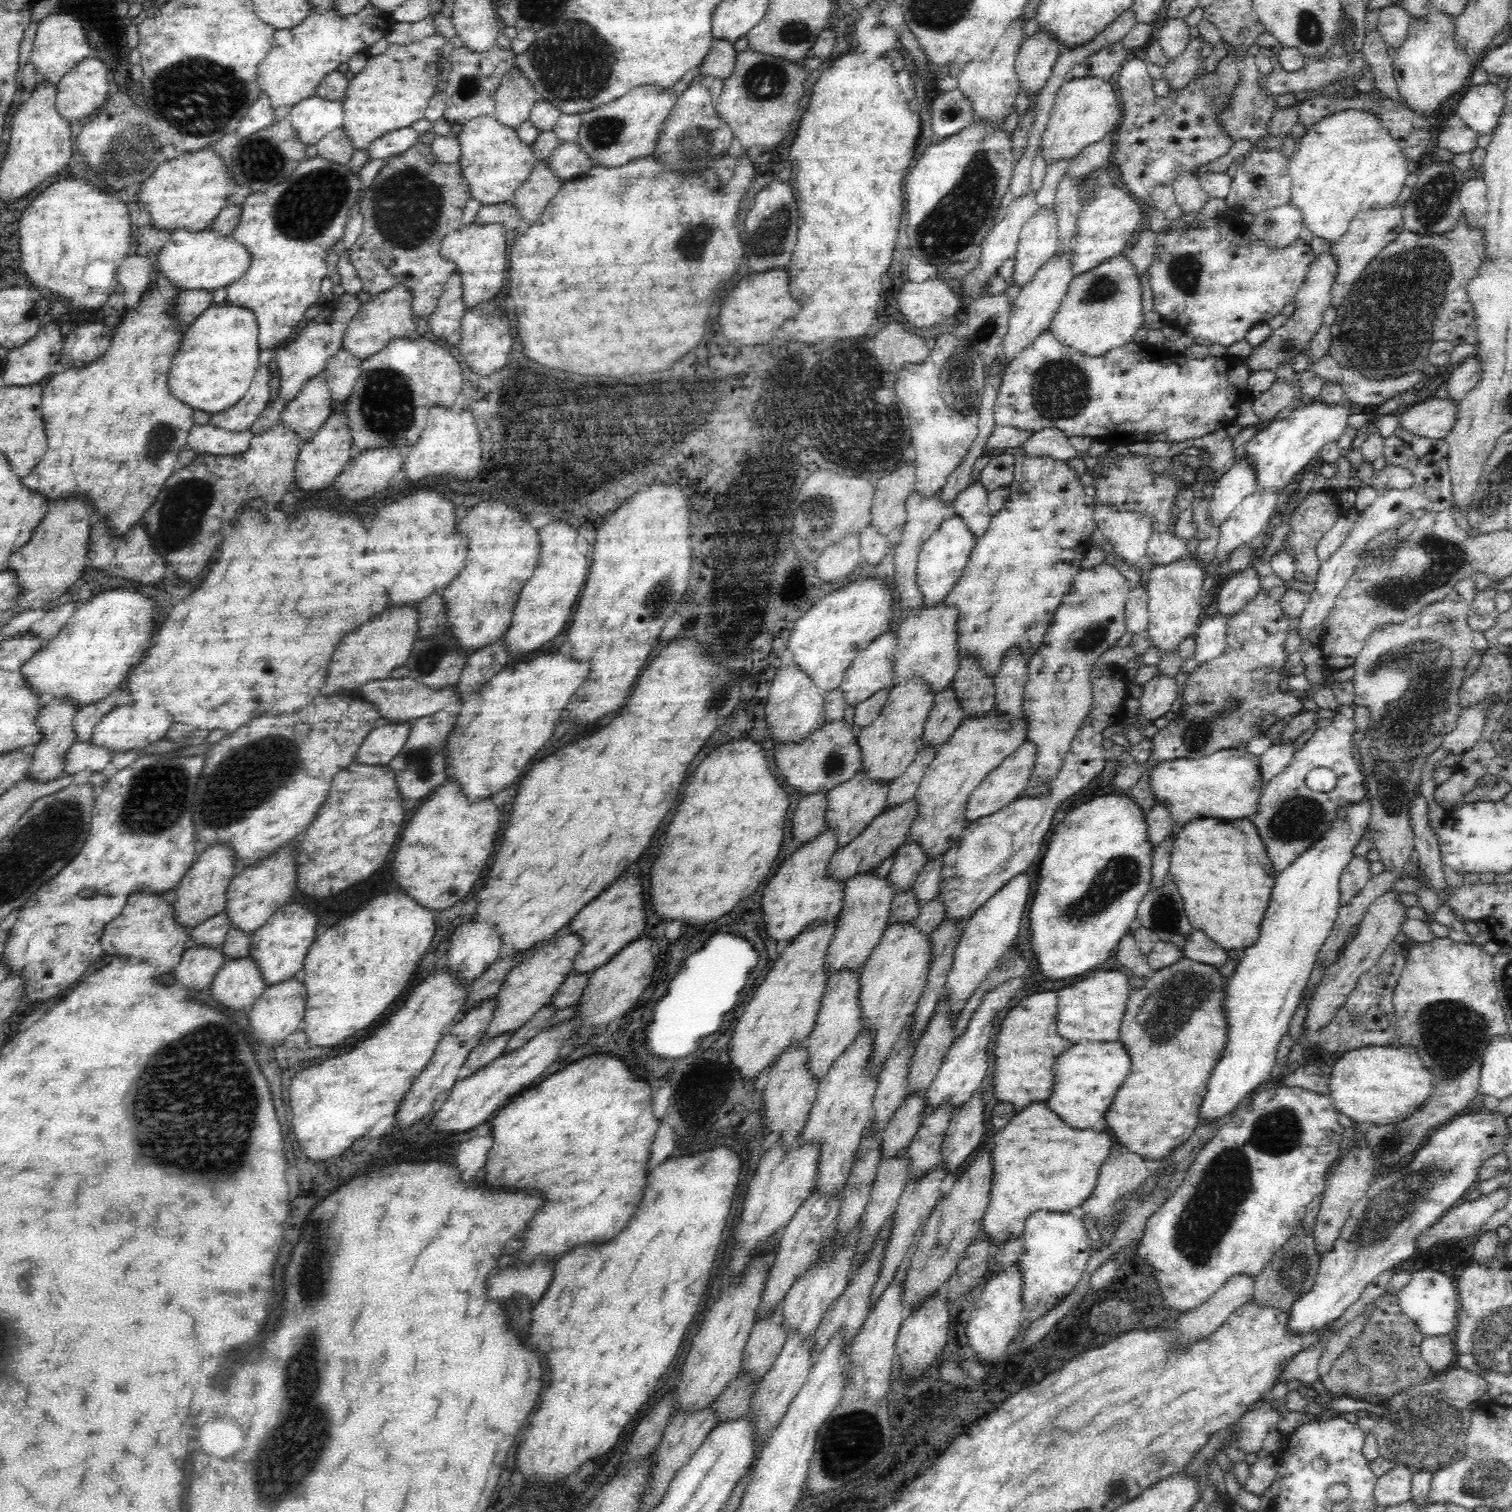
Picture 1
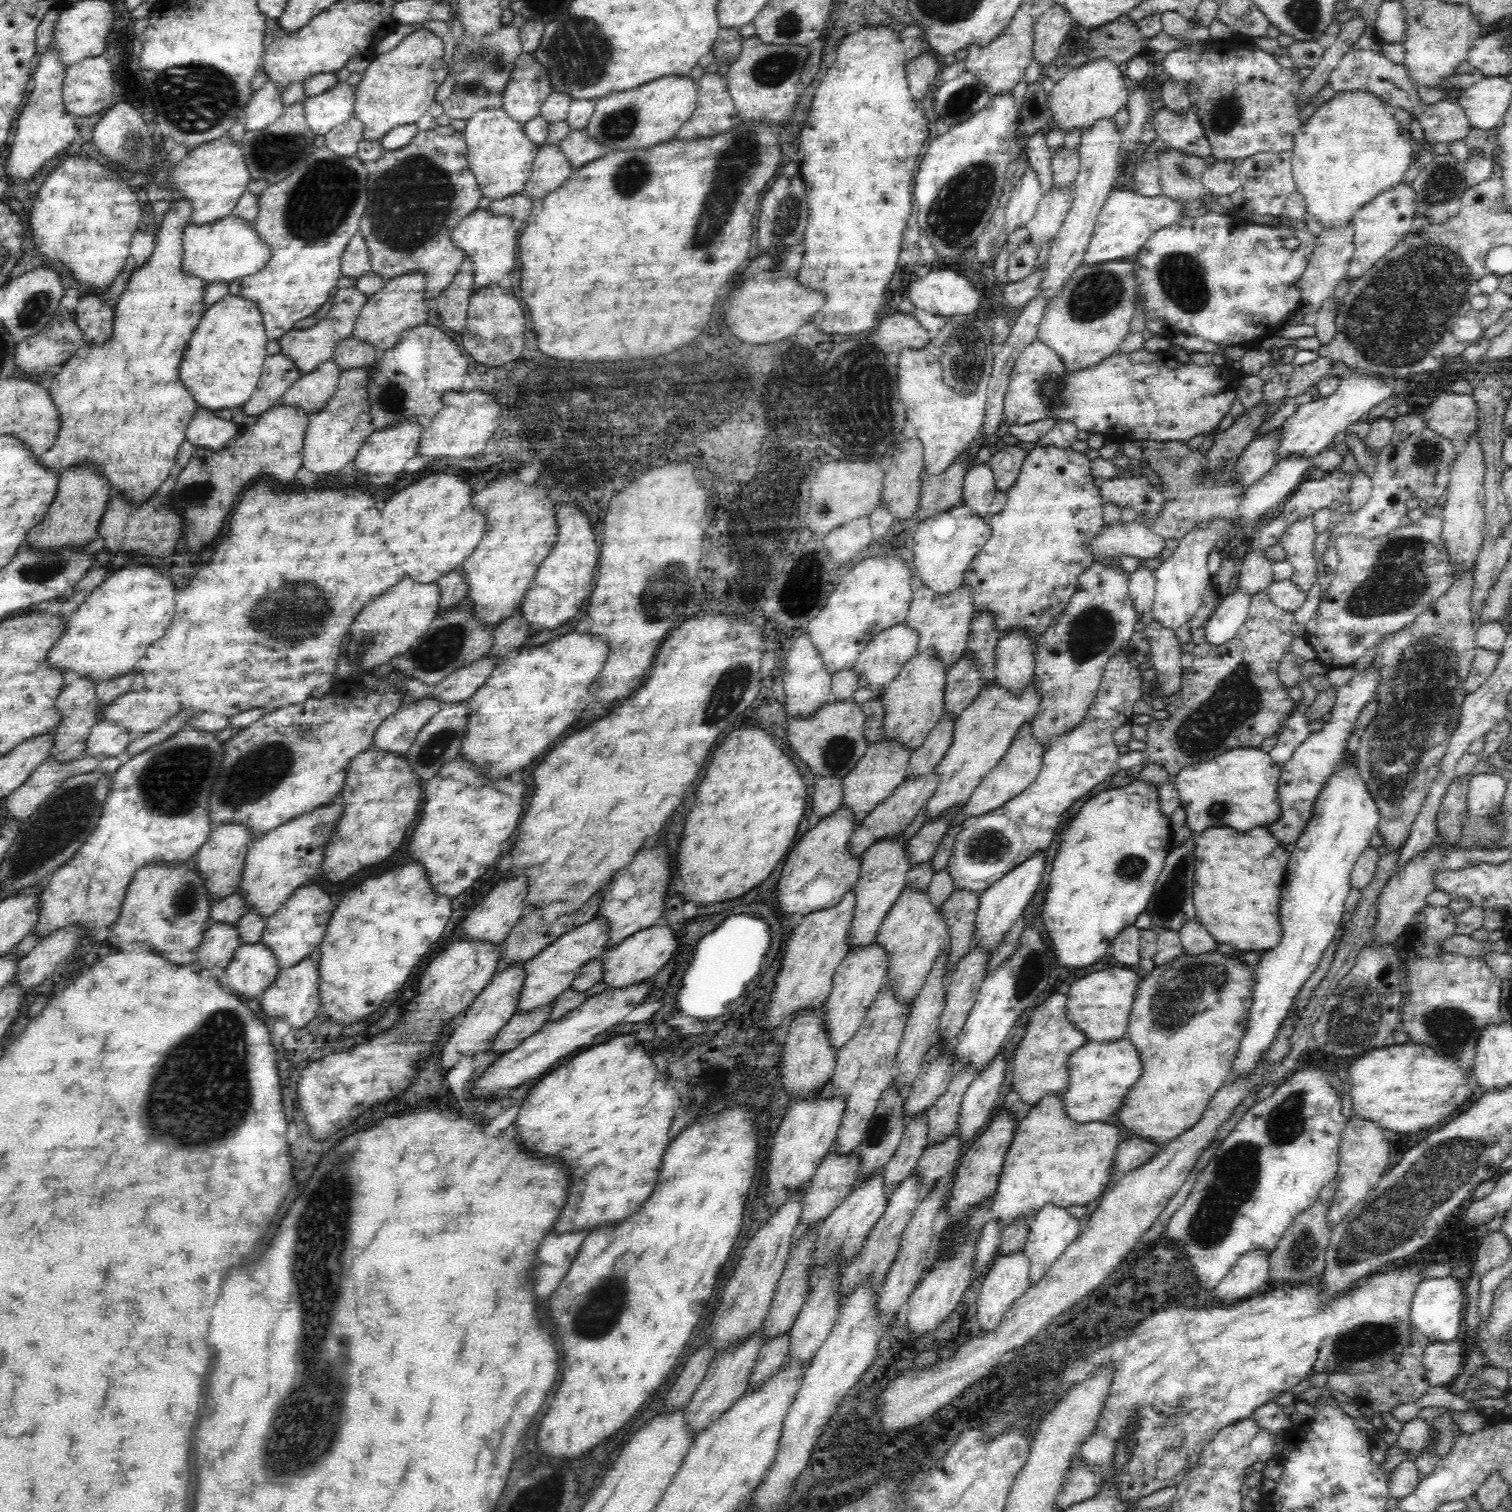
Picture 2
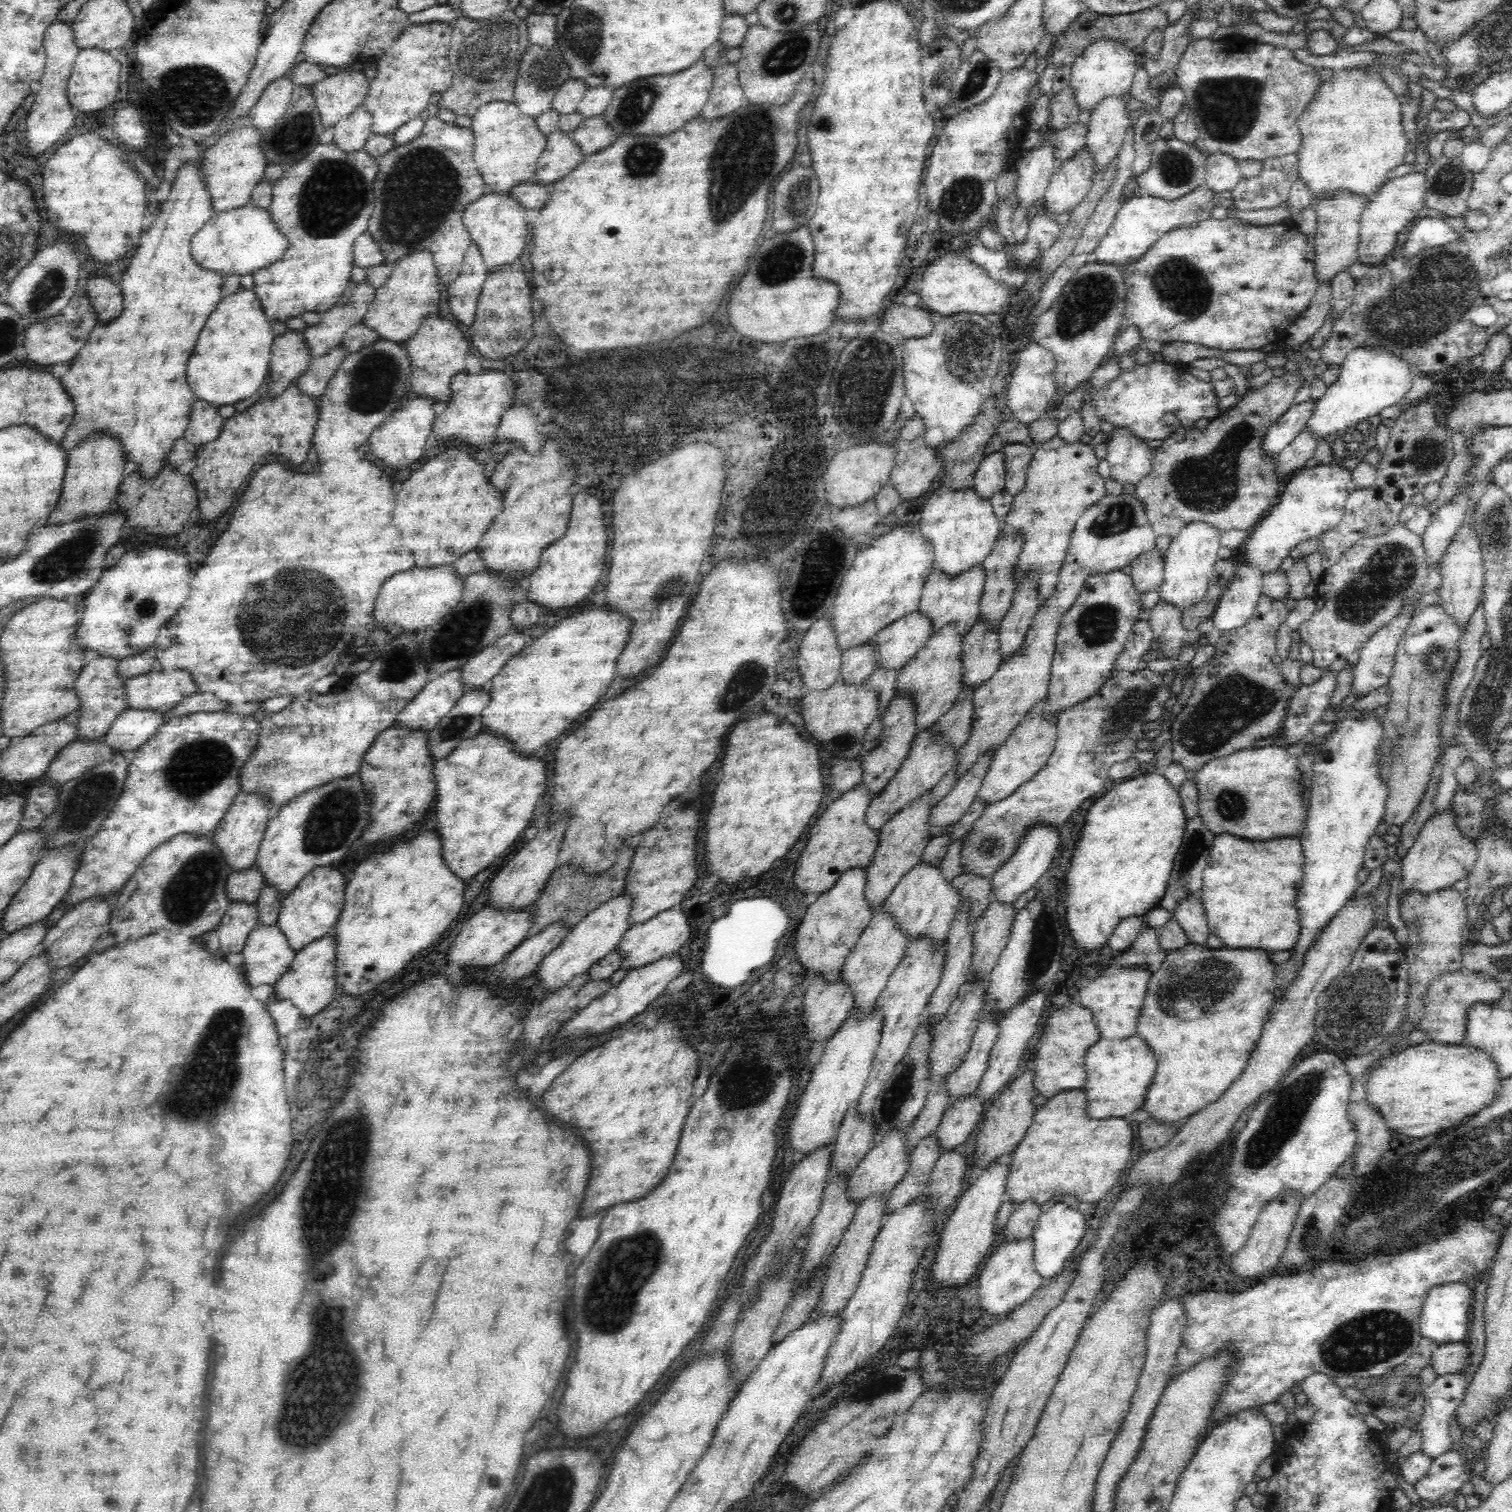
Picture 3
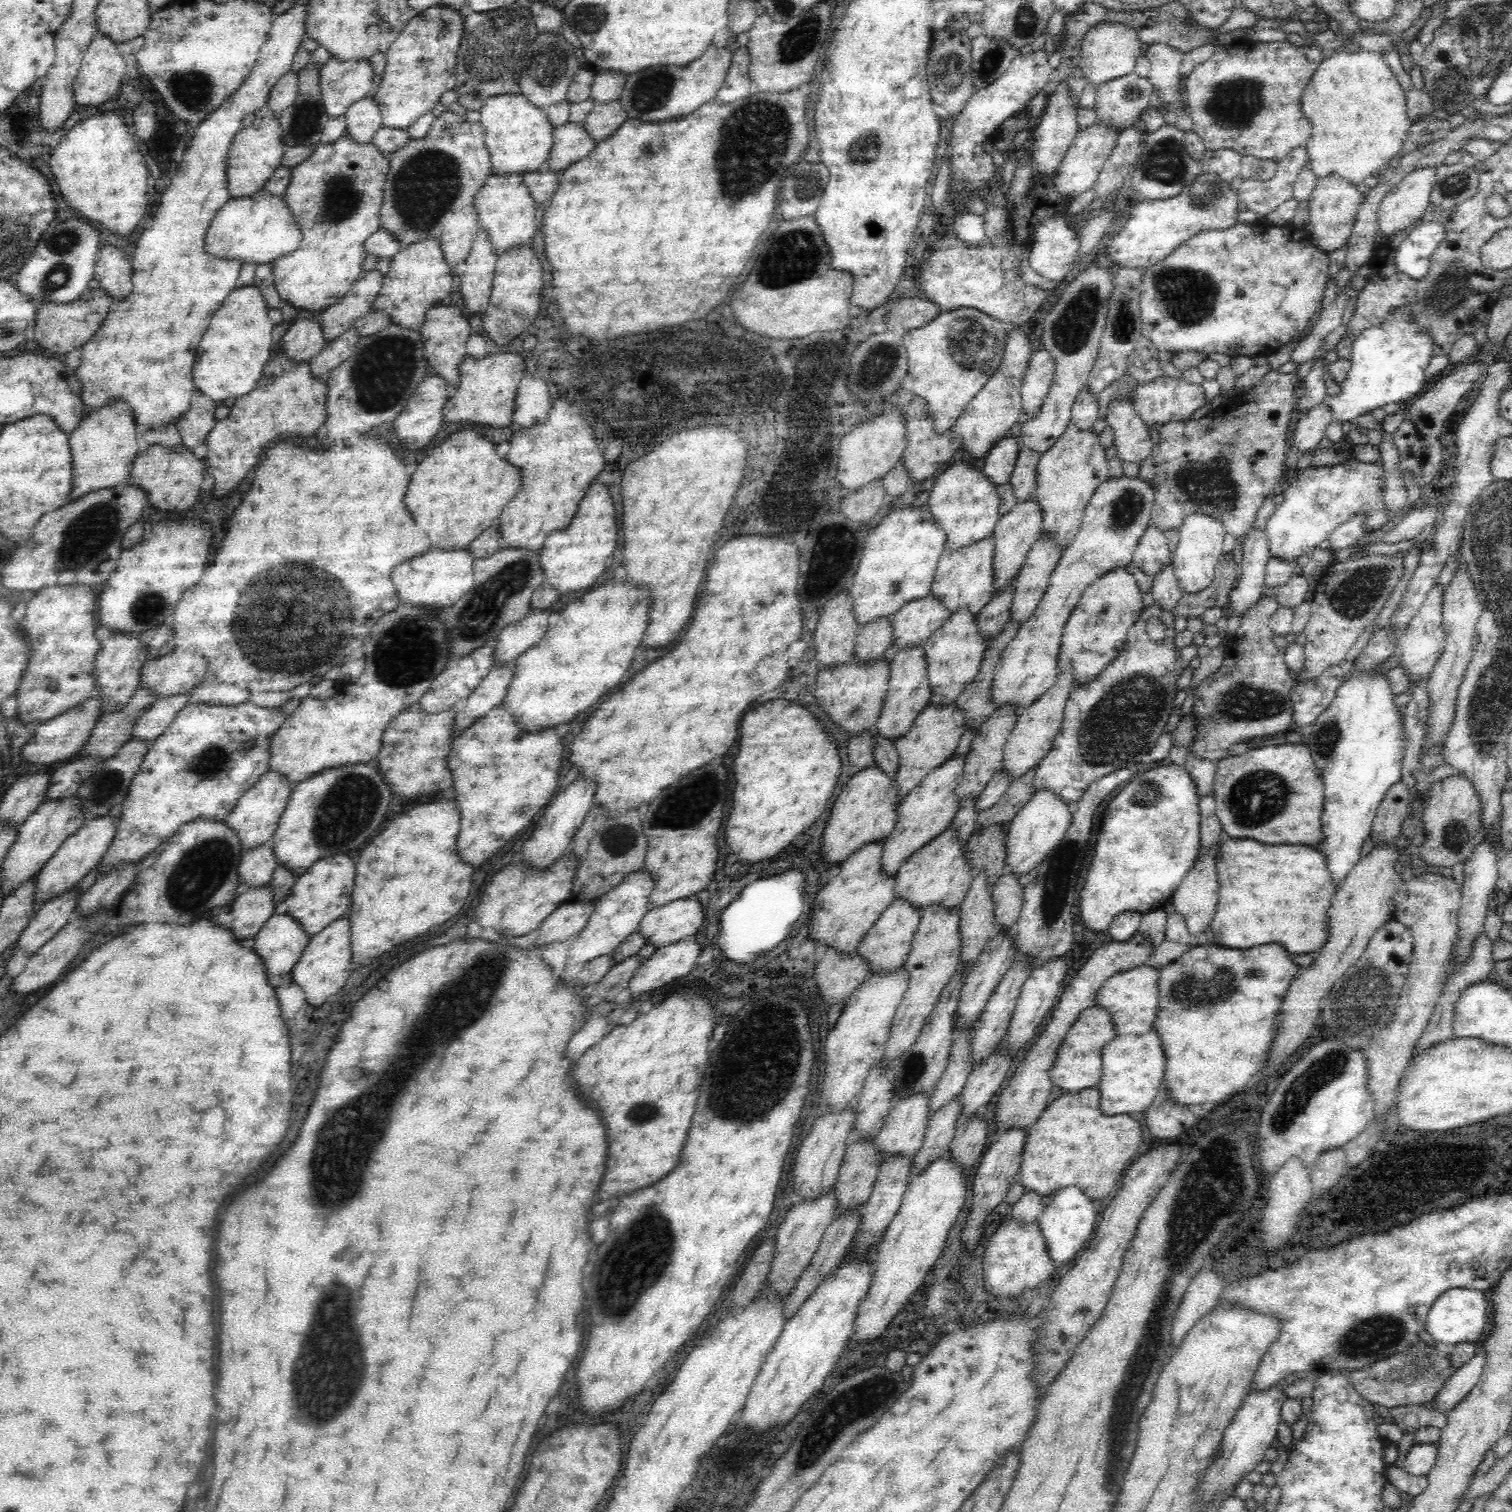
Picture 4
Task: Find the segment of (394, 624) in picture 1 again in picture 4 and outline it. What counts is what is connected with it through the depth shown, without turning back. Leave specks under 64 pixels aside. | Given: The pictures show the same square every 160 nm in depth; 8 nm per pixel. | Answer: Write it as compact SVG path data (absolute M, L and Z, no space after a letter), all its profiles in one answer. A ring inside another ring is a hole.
M469 545L462 548L440 548L440 550L430 548L428 552L424 552L424 556L416 556L414 560L398 564L392 572L392 584L396 586L397 596L402 603L432 608L449 607L472 588L475 560L469 551Z

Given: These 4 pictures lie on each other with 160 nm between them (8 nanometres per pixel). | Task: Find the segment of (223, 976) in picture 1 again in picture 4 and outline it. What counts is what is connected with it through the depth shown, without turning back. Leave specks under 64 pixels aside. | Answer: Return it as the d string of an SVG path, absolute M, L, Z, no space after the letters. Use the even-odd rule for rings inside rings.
M283 910L275 912L255 936L253 950L257 952L257 955L265 964L265 971L269 976L278 976L278 974L284 974L284 972L291 972L312 938L312 936L305 934L301 925Z

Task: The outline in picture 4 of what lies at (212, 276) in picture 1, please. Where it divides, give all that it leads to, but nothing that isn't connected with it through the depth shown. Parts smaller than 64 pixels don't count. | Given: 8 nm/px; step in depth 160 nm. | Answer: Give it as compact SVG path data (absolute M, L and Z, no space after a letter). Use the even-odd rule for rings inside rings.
M260 189L252 195L230 199L215 214L205 236L205 251L216 259L236 259L242 263L266 264L300 248L301 228L282 195Z

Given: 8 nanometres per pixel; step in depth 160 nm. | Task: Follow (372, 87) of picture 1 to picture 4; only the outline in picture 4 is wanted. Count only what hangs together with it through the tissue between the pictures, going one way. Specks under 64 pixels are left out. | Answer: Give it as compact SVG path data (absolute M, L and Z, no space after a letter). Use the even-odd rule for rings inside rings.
M437 5L418 13L404 26L404 30L397 37L396 42L390 45L385 52L383 75L379 87L371 95L381 111L381 124L388 128L407 129L420 116L432 112L434 107L441 102L444 92L453 90L457 85L455 68L457 65L457 52L464 36L465 17L462 11L450 6Z

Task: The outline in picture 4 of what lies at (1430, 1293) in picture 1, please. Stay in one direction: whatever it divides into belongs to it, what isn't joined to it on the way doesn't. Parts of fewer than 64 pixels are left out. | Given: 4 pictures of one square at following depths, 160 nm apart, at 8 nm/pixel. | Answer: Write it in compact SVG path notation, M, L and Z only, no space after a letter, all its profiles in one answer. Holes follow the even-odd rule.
M1452 1288L1443 1292L1430 1307L1425 1329L1435 1341L1444 1344L1477 1343L1486 1334L1490 1322L1491 1305L1486 1293L1469 1288Z

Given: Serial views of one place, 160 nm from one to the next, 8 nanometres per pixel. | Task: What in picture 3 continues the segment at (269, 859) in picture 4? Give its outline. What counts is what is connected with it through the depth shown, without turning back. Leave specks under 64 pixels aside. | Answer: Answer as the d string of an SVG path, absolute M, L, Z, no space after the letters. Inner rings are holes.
M252 864L247 870L230 873L225 891L232 903L236 900L256 903L264 887L265 880L261 872L256 869L255 864Z

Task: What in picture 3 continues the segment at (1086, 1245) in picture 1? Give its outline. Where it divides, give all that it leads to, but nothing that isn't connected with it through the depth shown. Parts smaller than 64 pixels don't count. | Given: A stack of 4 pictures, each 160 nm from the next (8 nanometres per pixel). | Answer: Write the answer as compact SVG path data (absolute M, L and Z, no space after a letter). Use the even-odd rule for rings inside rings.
M1064 1202L1054 1203L1040 1216L1033 1230L1033 1259L1038 1274L1046 1281L1059 1274L1068 1257L1080 1246L1086 1230L1086 1219L1081 1209L1073 1209Z

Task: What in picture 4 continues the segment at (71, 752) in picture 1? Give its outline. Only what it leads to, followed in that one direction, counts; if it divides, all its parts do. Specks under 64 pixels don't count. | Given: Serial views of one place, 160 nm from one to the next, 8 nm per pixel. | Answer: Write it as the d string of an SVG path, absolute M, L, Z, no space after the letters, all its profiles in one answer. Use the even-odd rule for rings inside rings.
M184 692L154 701L139 714L140 718L137 719L133 728L134 738L153 742L170 726L178 712L190 703L189 694L190 692Z

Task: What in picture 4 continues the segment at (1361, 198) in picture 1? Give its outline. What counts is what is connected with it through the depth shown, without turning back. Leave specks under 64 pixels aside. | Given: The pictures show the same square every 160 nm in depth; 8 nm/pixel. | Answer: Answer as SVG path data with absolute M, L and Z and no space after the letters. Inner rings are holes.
M1359 50L1326 54L1316 66L1307 87L1301 96L1302 113L1312 125L1311 137L1307 140L1309 165L1318 179L1338 174L1348 182L1367 187L1372 172L1387 168L1392 158L1400 155L1411 121L1408 119L1408 99L1390 65L1380 53Z

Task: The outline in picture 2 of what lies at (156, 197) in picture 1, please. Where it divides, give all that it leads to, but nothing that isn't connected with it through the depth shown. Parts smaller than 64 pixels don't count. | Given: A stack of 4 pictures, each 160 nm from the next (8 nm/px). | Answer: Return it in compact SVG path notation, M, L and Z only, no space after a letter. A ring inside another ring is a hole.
M229 134L216 140L201 144L189 152L186 159L180 161L170 173L174 199L187 199L192 205L189 222L200 225L220 220L231 214L240 197L247 191L252 181L244 155L241 154L240 141Z

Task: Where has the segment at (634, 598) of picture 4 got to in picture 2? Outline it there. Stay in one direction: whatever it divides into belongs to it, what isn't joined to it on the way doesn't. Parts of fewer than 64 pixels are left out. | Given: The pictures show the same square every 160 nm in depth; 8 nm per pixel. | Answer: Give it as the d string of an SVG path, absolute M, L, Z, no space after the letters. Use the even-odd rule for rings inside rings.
M568 632L542 645L521 648L518 656L503 658L485 683L467 701L468 724L461 743L461 756L474 762L488 778L506 778L512 772L532 764L586 708L588 688L604 668L608 644L600 636Z

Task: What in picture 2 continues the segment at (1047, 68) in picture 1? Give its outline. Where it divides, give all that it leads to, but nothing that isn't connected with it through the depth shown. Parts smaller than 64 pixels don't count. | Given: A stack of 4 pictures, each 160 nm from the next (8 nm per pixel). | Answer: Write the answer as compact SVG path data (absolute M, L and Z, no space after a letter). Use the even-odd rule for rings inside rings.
M1054 4L1038 16L1034 26L1033 58L1042 68L1050 64L1074 26L1069 12Z

